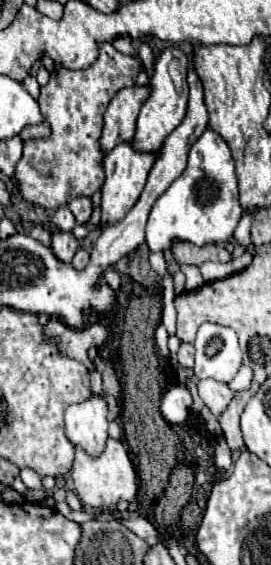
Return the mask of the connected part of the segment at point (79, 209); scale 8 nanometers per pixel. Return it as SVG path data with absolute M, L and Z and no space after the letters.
M76 197L68 203L68 209L74 213L78 223L86 223L92 213L92 201L90 201L90 197Z

